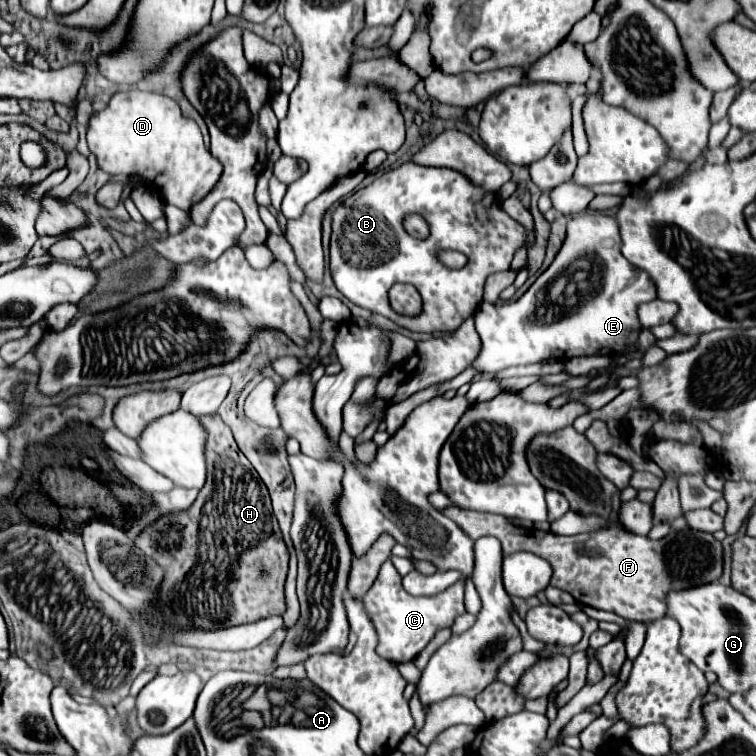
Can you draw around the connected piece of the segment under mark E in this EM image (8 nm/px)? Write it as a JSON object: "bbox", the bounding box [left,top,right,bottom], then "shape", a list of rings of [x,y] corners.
{"bbox":[474,213,656,373],"shape":[[[582,213],[574,215],[566,225],[566,239],[552,265],[536,279],[536,283],[518,301],[482,303],[474,315],[476,331],[482,337],[482,351],[474,367],[484,373],[498,373],[514,365],[532,365],[548,357],[572,359],[582,355],[622,355],[626,347],[636,345],[640,335],[638,305],[656,299],[654,281],[646,271],[634,267],[620,251],[622,241],[618,223],[610,215]]]}

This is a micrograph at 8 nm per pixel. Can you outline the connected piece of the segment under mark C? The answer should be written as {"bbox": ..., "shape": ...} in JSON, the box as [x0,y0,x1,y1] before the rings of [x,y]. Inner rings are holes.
{"bbox":[362,561,464,663],"shape":[[[384,561],[380,567],[380,573],[374,581],[374,585],[368,589],[368,593],[362,599],[366,613],[370,621],[374,623],[376,635],[378,635],[378,655],[384,659],[390,659],[392,663],[406,663],[414,661],[416,655],[430,643],[430,639],[436,635],[436,631],[452,627],[454,619],[462,613],[464,609],[464,579],[456,581],[448,589],[444,589],[438,595],[430,597],[412,597],[410,593],[404,591],[402,587],[402,577],[394,569],[392,561]]]}

